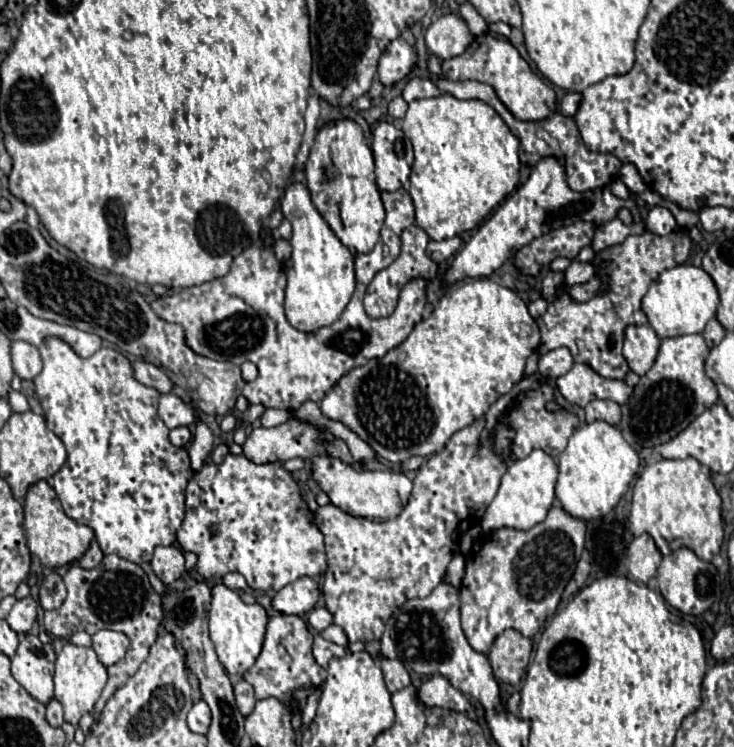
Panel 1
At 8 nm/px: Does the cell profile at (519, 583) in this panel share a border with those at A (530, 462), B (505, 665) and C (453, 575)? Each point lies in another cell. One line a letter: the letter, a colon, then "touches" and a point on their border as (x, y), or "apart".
A: touches (522, 529)
B: touches (506, 629)
C: touches (464, 571)

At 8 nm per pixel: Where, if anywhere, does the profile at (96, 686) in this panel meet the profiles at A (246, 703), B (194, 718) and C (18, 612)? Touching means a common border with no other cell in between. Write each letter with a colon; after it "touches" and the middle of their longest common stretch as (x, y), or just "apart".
A: apart
B: apart
C: apart

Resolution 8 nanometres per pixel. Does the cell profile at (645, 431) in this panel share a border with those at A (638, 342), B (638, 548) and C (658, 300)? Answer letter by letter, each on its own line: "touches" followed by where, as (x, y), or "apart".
A: touches (654, 361)
B: apart
C: touches (680, 335)

